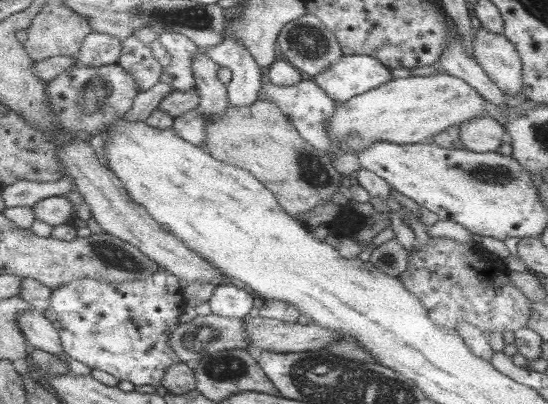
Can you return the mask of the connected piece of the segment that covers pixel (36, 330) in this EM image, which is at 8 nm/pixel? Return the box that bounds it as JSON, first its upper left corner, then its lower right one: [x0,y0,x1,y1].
[16,308,91,375]

